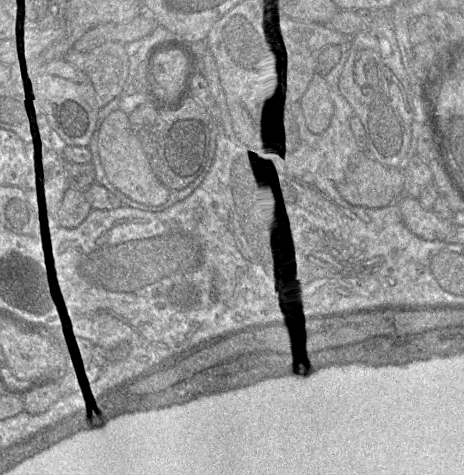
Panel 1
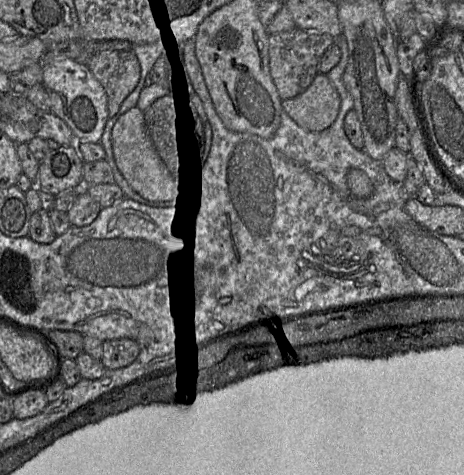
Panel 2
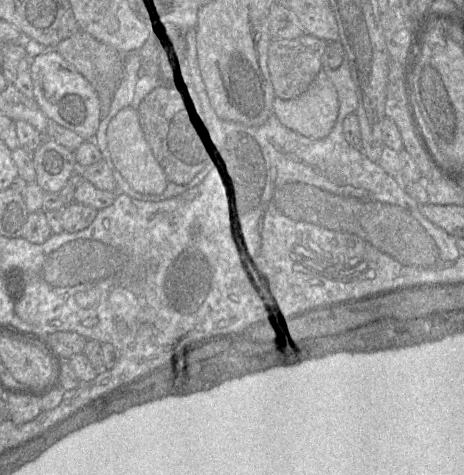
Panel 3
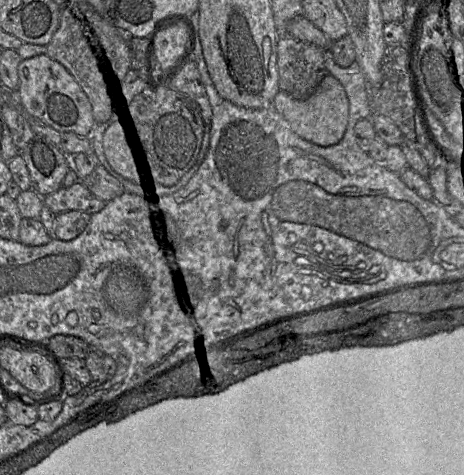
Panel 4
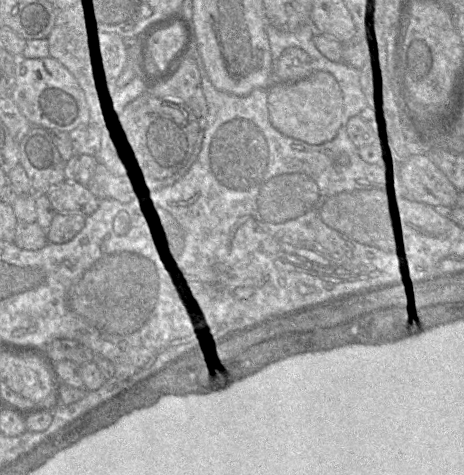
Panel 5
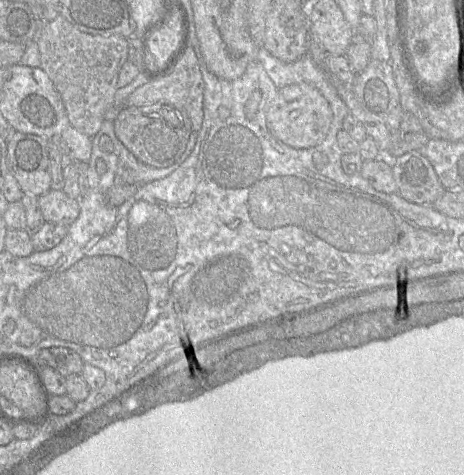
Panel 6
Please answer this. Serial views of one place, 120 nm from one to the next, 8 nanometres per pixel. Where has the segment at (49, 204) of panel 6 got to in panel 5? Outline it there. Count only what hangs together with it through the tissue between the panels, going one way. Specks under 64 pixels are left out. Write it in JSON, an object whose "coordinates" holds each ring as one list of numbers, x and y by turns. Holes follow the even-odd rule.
{"coordinates":[[68,179,51,188,46,195,56,213,77,213,85,218,99,204,99,200,86,186]]}

